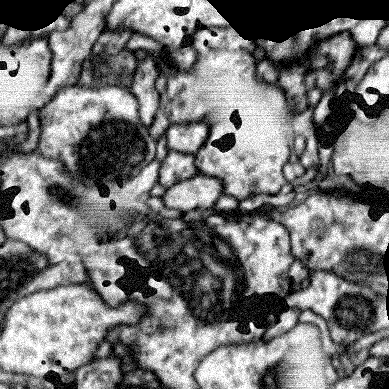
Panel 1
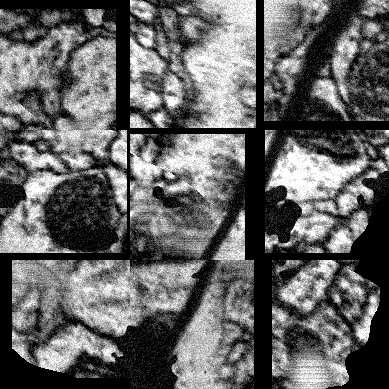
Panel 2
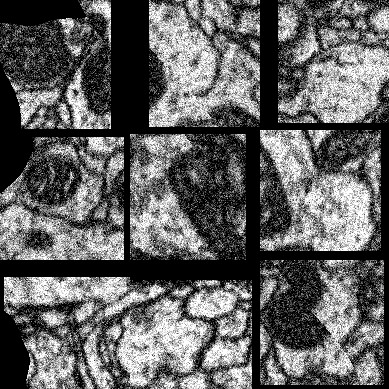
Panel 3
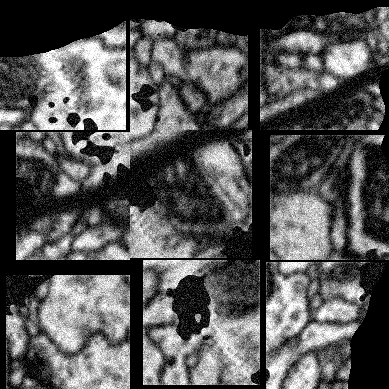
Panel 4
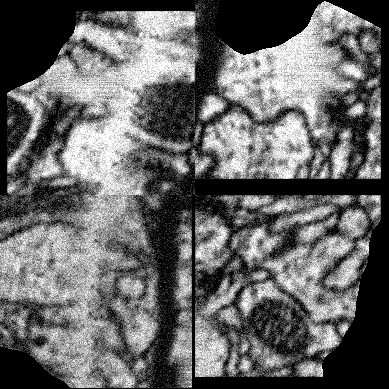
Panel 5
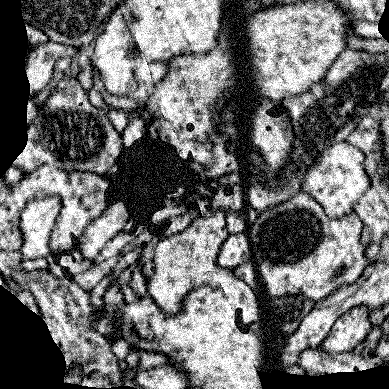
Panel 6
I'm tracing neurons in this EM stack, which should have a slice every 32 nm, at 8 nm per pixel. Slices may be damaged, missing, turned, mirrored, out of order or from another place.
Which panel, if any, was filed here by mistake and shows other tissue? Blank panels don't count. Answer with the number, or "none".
none

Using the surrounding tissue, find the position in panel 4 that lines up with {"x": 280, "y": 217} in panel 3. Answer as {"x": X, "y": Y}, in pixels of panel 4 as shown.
{"x": 221, "y": 215}

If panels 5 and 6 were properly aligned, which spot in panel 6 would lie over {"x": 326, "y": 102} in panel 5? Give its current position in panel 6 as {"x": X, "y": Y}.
{"x": 151, "y": 340}

